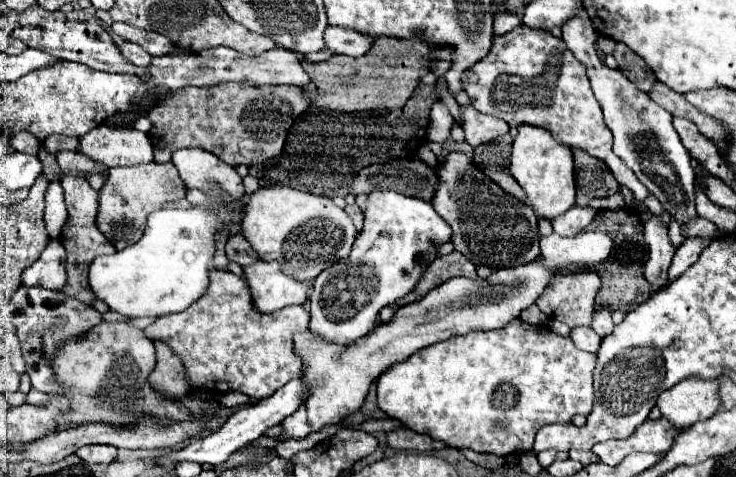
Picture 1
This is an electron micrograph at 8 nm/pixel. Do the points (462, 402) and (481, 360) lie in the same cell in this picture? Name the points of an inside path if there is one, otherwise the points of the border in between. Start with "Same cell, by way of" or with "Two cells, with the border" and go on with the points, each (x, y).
Same cell, by way of (468, 382)

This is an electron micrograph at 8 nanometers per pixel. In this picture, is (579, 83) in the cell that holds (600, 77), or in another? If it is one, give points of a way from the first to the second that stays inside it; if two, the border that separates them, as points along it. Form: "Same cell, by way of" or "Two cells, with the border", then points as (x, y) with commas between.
Two cells, with the border (562, 38), (567, 48), (587, 67), (587, 76), (589, 77), (593, 94), (601, 105), (605, 124), (612, 132), (612, 149), (617, 155)

